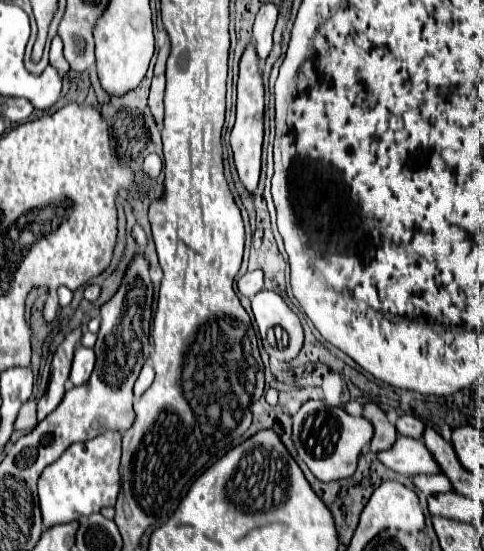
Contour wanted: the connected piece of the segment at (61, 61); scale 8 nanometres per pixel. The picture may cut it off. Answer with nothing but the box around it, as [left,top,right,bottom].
[50,36,70,74]

